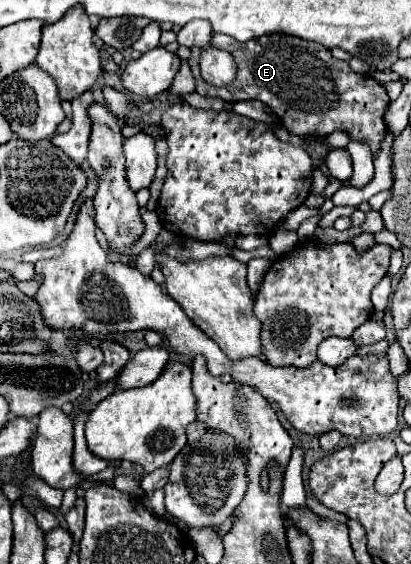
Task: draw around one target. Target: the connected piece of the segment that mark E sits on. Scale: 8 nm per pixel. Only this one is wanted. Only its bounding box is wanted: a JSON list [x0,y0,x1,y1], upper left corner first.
[190,33,390,155]

